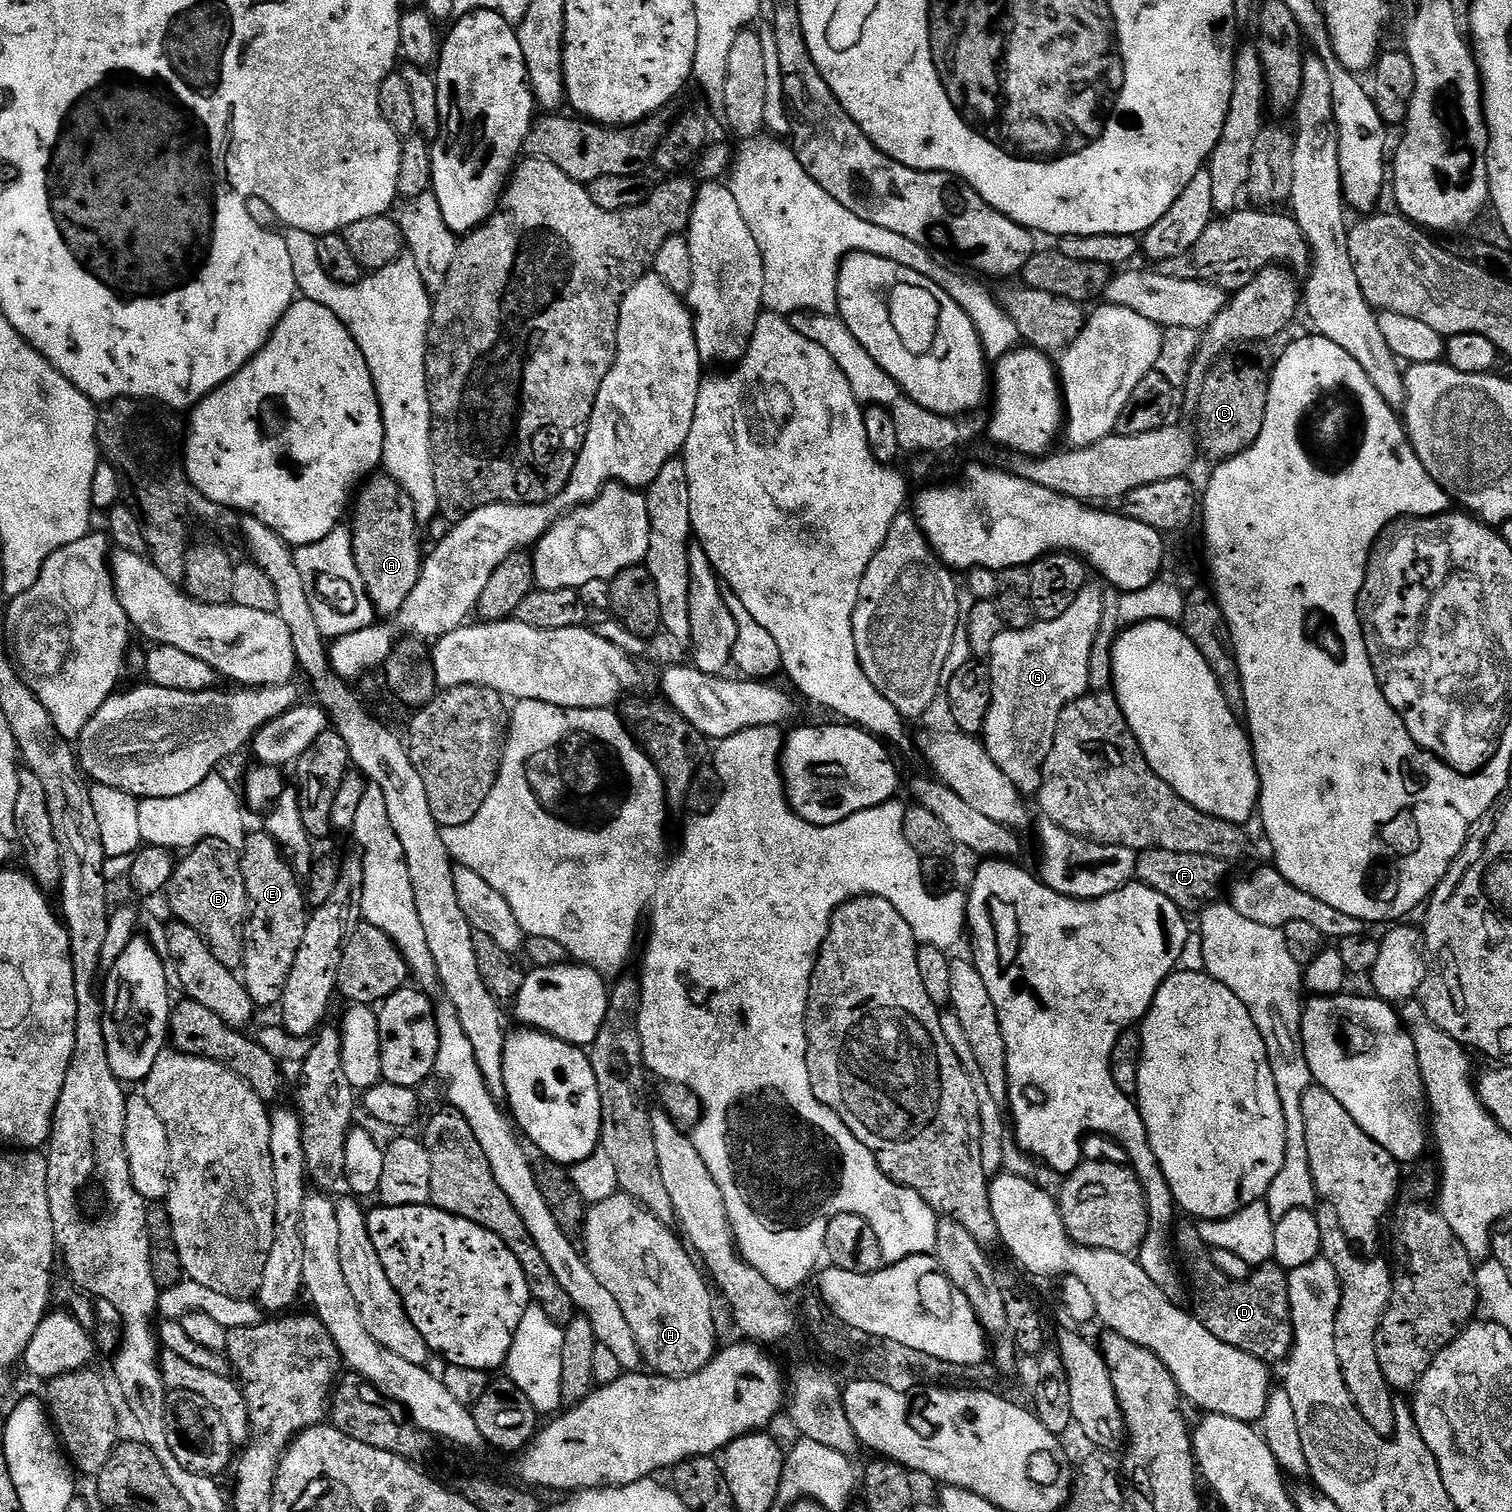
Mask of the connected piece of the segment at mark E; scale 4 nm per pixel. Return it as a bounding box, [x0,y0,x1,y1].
[239,831,310,1009]

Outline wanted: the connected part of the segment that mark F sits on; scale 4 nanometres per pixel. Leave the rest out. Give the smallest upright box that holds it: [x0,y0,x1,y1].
[1135,848,1229,914]

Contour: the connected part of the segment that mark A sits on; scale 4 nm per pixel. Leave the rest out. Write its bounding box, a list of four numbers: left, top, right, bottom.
[351,474,424,617]

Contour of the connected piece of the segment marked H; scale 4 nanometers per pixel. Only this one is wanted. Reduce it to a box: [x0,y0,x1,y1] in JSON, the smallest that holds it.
[582,1194,718,1376]

